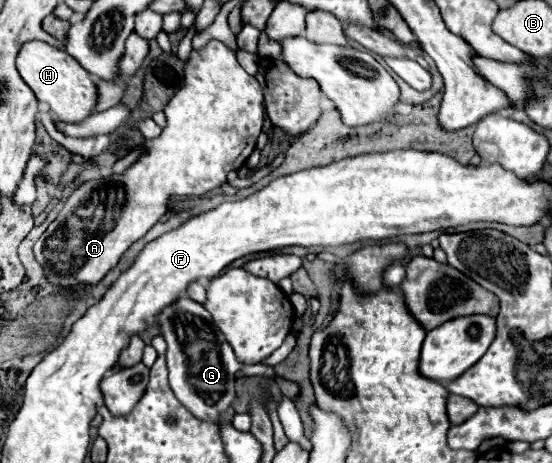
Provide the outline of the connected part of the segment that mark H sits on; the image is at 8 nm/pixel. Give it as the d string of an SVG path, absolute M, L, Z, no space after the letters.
M30 41L30 43L24 43L24 47L20 49L16 65L18 65L22 79L34 91L34 95L40 101L50 105L50 109L58 121L80 123L96 109L98 89L96 89L90 73L84 71L84 67L80 67L76 63L76 59L72 59L66 51L56 49L44 41Z

